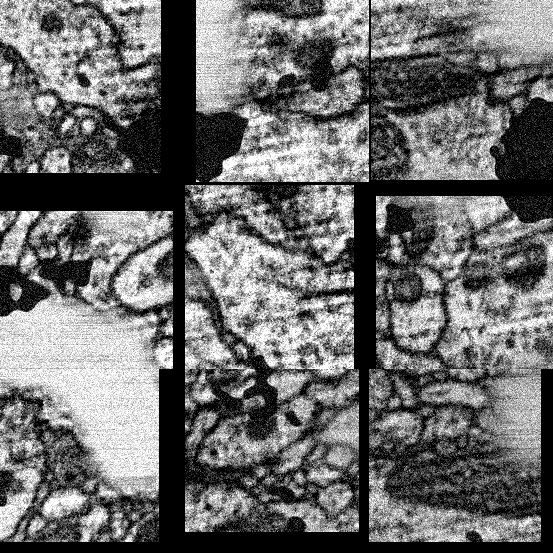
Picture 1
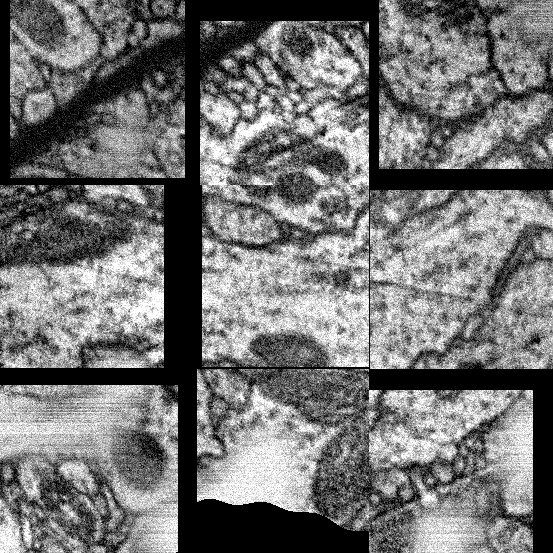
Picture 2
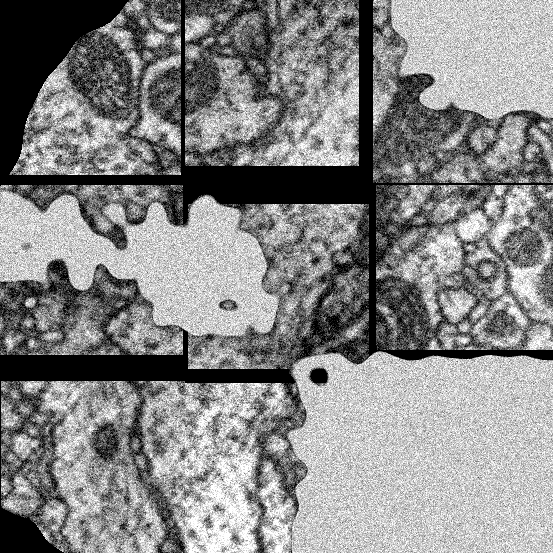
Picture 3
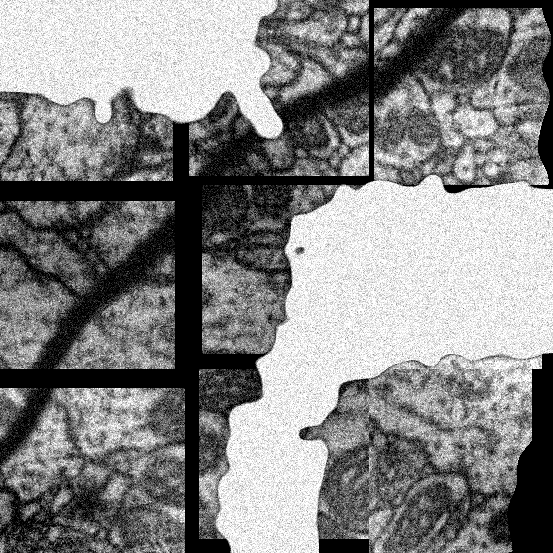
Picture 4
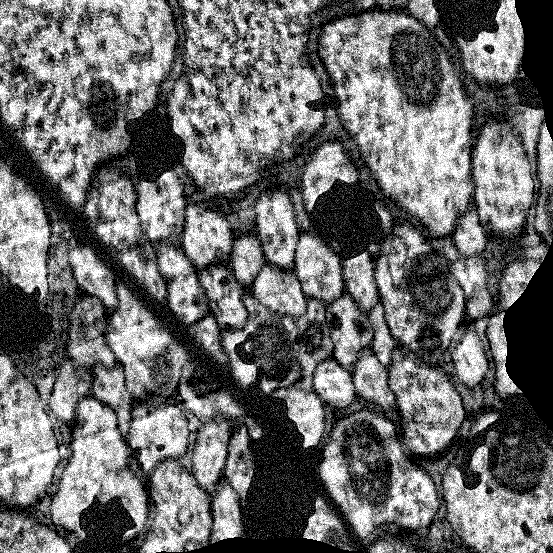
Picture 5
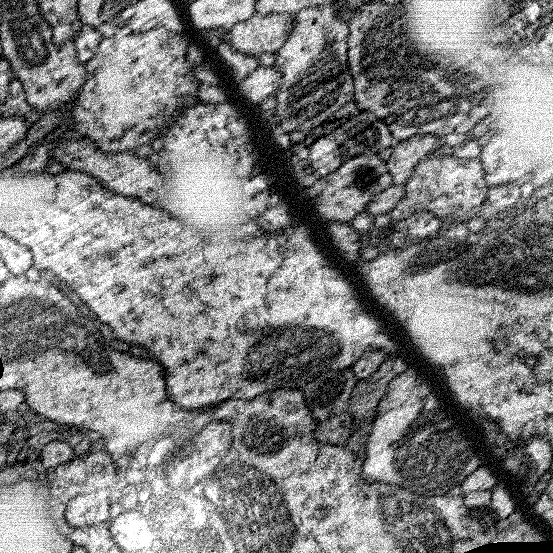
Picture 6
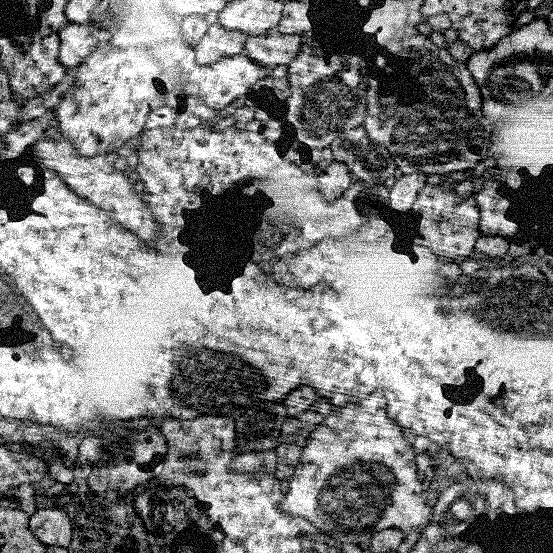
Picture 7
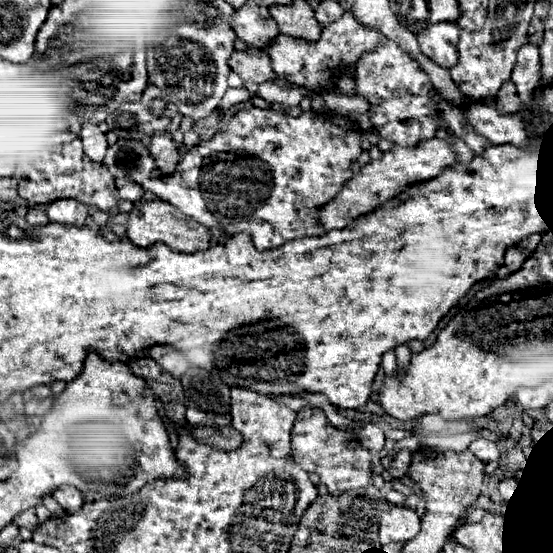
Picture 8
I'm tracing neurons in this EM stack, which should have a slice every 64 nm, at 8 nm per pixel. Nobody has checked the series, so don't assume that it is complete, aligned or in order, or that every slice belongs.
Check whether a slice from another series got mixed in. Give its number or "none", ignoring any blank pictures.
5

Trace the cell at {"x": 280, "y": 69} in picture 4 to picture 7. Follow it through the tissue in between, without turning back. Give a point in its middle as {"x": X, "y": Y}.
{"x": 271, "y": 50}

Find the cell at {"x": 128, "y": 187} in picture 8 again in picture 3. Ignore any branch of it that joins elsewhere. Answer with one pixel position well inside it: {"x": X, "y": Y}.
{"x": 446, "y": 210}

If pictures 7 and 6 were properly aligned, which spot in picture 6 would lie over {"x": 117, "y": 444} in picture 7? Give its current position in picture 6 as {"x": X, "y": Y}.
{"x": 187, "y": 435}

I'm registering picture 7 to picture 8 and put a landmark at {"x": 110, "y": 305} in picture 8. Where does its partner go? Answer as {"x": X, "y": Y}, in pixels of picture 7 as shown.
{"x": 366, "y": 350}

